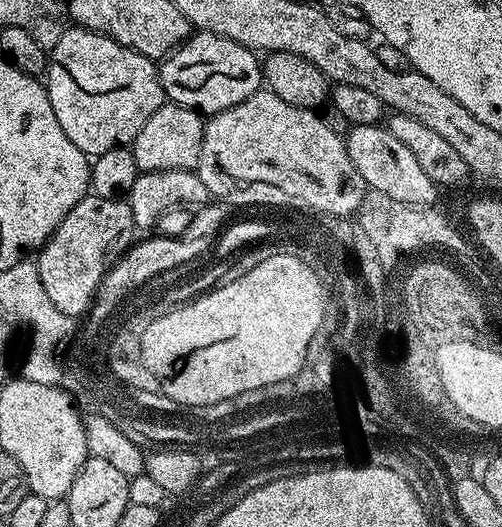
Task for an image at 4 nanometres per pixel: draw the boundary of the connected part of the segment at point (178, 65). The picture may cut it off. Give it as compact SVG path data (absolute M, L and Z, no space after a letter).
M209 31L194 32L158 66L161 88L166 98L181 107L210 116L225 112L251 98L263 85L263 67L258 54Z

